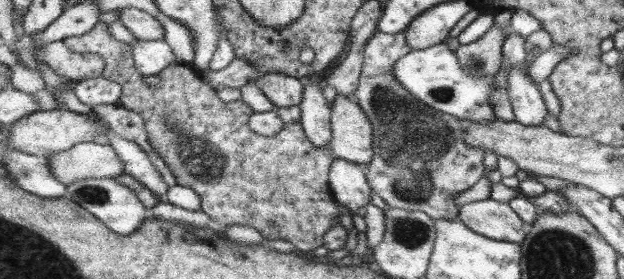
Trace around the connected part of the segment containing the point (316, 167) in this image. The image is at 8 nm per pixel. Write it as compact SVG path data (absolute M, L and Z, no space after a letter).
M99 22L82 36L70 36L62 41L70 51L100 55L105 61L102 77L120 87L117 102L136 112L143 120L152 149L162 157L174 174L178 185L191 187L201 199L201 209L215 223L216 231L229 225L250 225L262 234L266 242L286 239L295 249L322 251L323 235L336 223L338 208L329 188L329 169L334 162L330 148L316 148L304 133L299 121L285 122L274 137L262 136L248 127L252 108L242 100L222 102L217 92L202 82L201 73L192 65L169 63L158 73L158 84L150 86L136 69L132 48L112 37L108 24Z

